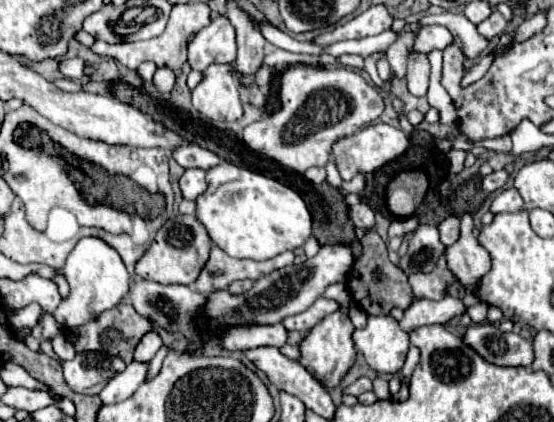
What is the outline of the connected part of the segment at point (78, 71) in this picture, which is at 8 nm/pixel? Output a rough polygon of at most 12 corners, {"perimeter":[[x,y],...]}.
{"perimeter":[[64,58],[60,62],[62,74],[80,82],[86,62],[82,58]]}

